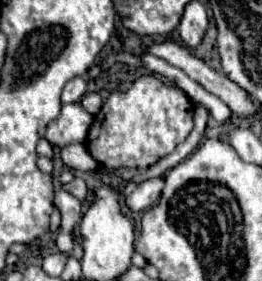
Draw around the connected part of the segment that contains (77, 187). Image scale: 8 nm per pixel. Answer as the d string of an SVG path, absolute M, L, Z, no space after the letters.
M76 177L72 183L68 183L68 185L66 185L66 191L72 193L80 203L86 201L86 193L88 193L88 189L86 189L86 183L84 183L80 177Z

